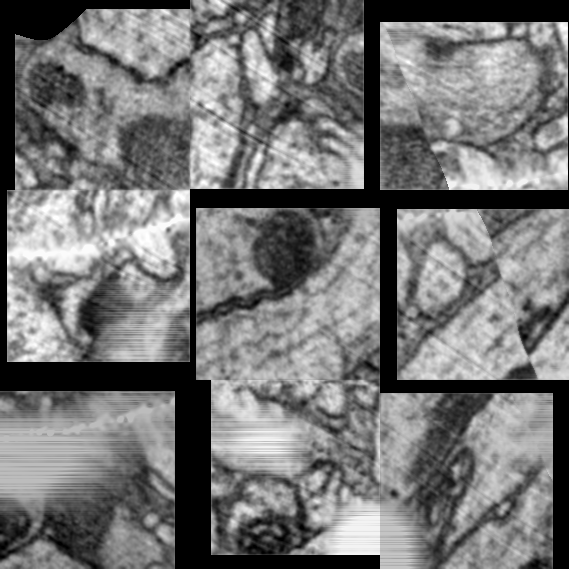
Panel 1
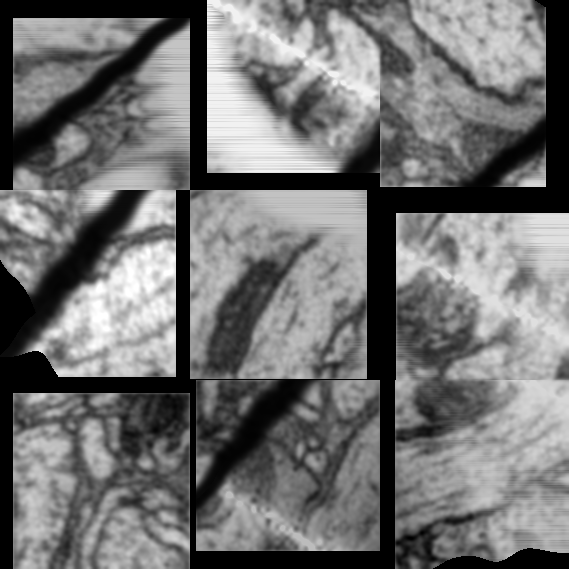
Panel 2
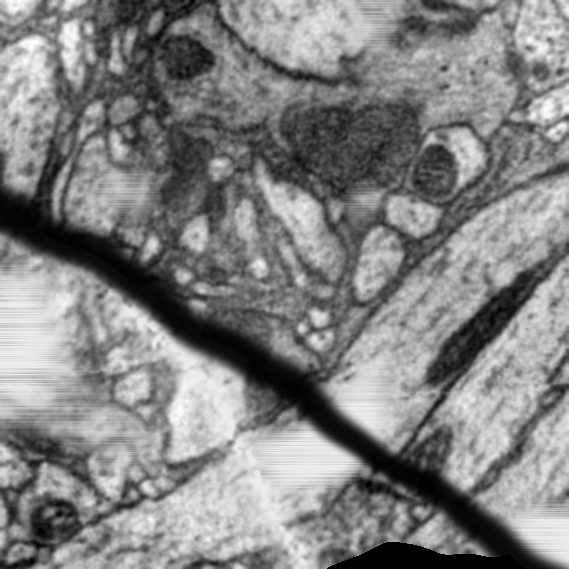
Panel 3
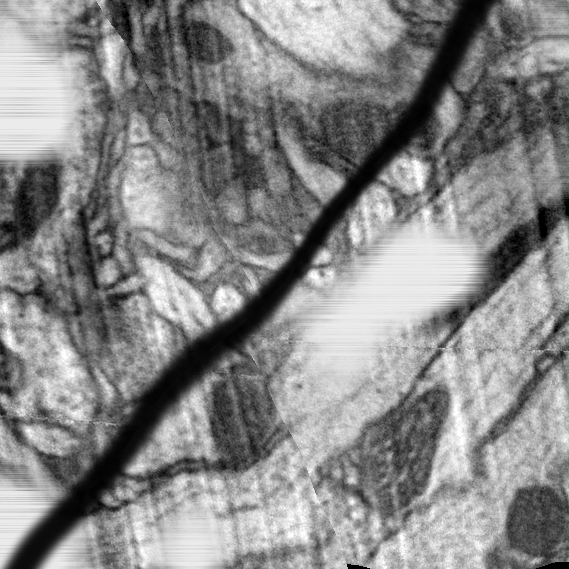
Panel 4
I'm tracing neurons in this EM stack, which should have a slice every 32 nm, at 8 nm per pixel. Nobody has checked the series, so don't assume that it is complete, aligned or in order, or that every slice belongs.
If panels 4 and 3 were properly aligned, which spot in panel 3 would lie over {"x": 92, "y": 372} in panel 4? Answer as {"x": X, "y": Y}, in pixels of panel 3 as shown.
{"x": 87, "y": 316}

